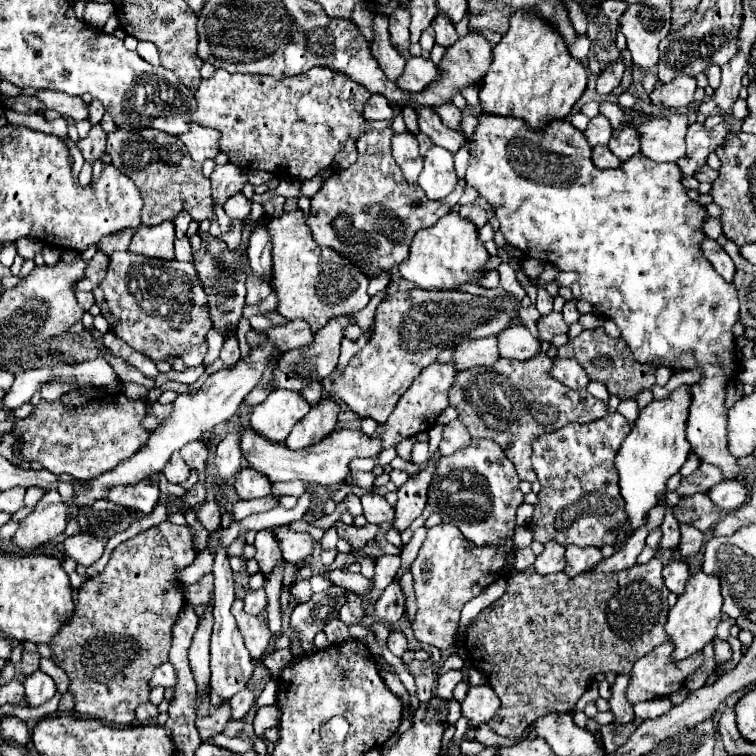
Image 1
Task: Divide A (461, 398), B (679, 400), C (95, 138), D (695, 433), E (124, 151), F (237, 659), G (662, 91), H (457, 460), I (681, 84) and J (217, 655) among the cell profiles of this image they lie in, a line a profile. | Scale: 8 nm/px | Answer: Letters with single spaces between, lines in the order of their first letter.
A
B
C
D
E
F J
G I
H

